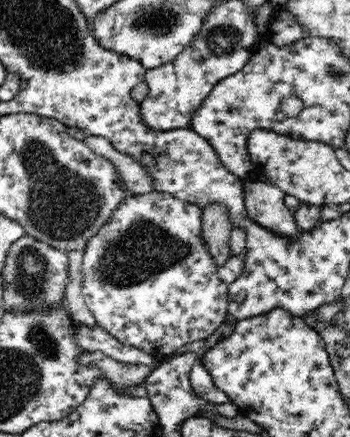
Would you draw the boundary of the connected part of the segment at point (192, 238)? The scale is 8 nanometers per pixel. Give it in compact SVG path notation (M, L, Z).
M156 190L149 193L128 195L121 200L121 203L113 210L113 215L105 222L98 232L88 239L83 250L83 263L81 272L82 294L90 313L94 316L95 325L102 328L122 345L138 348L154 359L168 358L192 342L208 339L223 323L226 322L228 309L228 285L220 280L218 276L219 267L210 256L207 246L201 236L201 218L203 209L197 204L180 200L167 192Z

